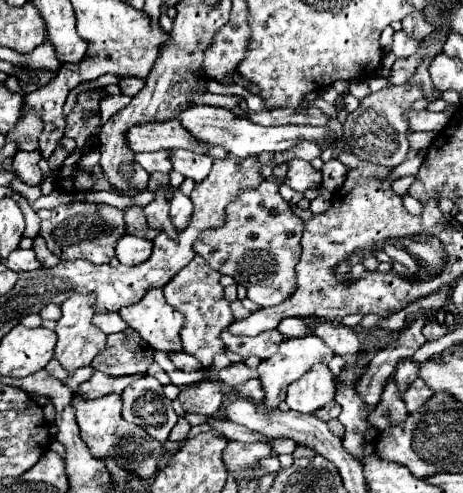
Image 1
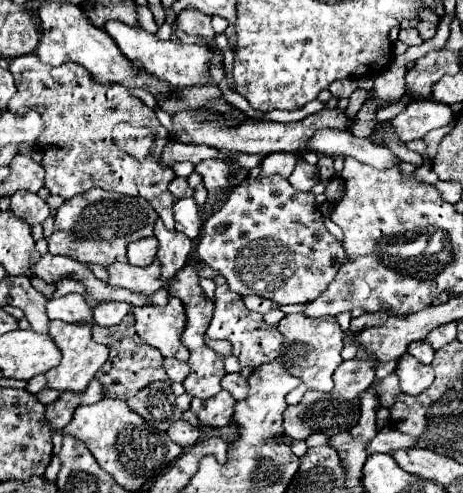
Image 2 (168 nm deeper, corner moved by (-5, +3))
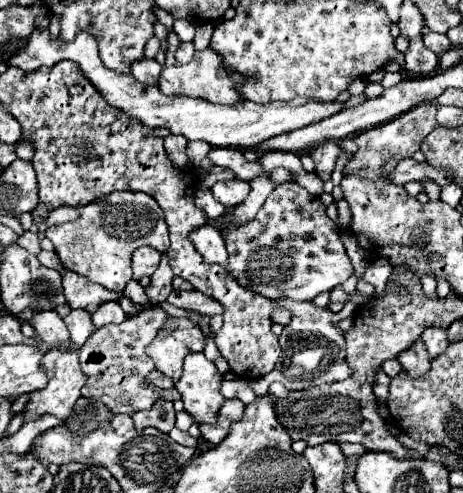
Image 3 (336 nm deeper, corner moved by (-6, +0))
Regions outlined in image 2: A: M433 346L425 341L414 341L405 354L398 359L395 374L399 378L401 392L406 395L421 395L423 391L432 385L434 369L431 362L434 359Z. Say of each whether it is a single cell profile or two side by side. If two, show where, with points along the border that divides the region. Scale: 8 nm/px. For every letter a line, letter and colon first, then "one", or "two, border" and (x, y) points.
A: two, border (405, 352), (408, 352), (419, 362), (429, 364)

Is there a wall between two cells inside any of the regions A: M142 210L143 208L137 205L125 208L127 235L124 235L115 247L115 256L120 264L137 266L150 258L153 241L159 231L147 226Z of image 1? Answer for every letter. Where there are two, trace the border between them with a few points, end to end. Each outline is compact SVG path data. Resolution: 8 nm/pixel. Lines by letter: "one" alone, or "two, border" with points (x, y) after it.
A: two, border (127, 234), (138, 235), (152, 241)

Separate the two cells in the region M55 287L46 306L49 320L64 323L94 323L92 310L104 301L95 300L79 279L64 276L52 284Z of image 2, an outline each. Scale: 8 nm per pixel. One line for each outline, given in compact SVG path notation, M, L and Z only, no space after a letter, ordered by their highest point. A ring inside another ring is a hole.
M64 276L62 279L57 280L52 284L55 287L55 293L50 298L59 298L67 295L68 293L76 293L82 295L85 303L90 309L94 309L96 305L102 304L104 301L95 300L93 296L89 294L89 291L84 287L84 284L79 279L73 278L73 276Z
M76 293L49 298L46 313L49 320L60 320L64 323L94 323L92 309L86 305L82 295Z

